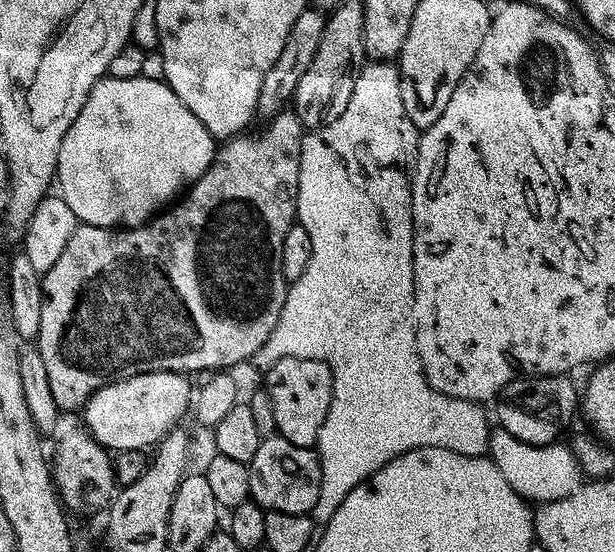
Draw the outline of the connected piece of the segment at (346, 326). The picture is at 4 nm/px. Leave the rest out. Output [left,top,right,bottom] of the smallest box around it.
[254,63,490,523]

